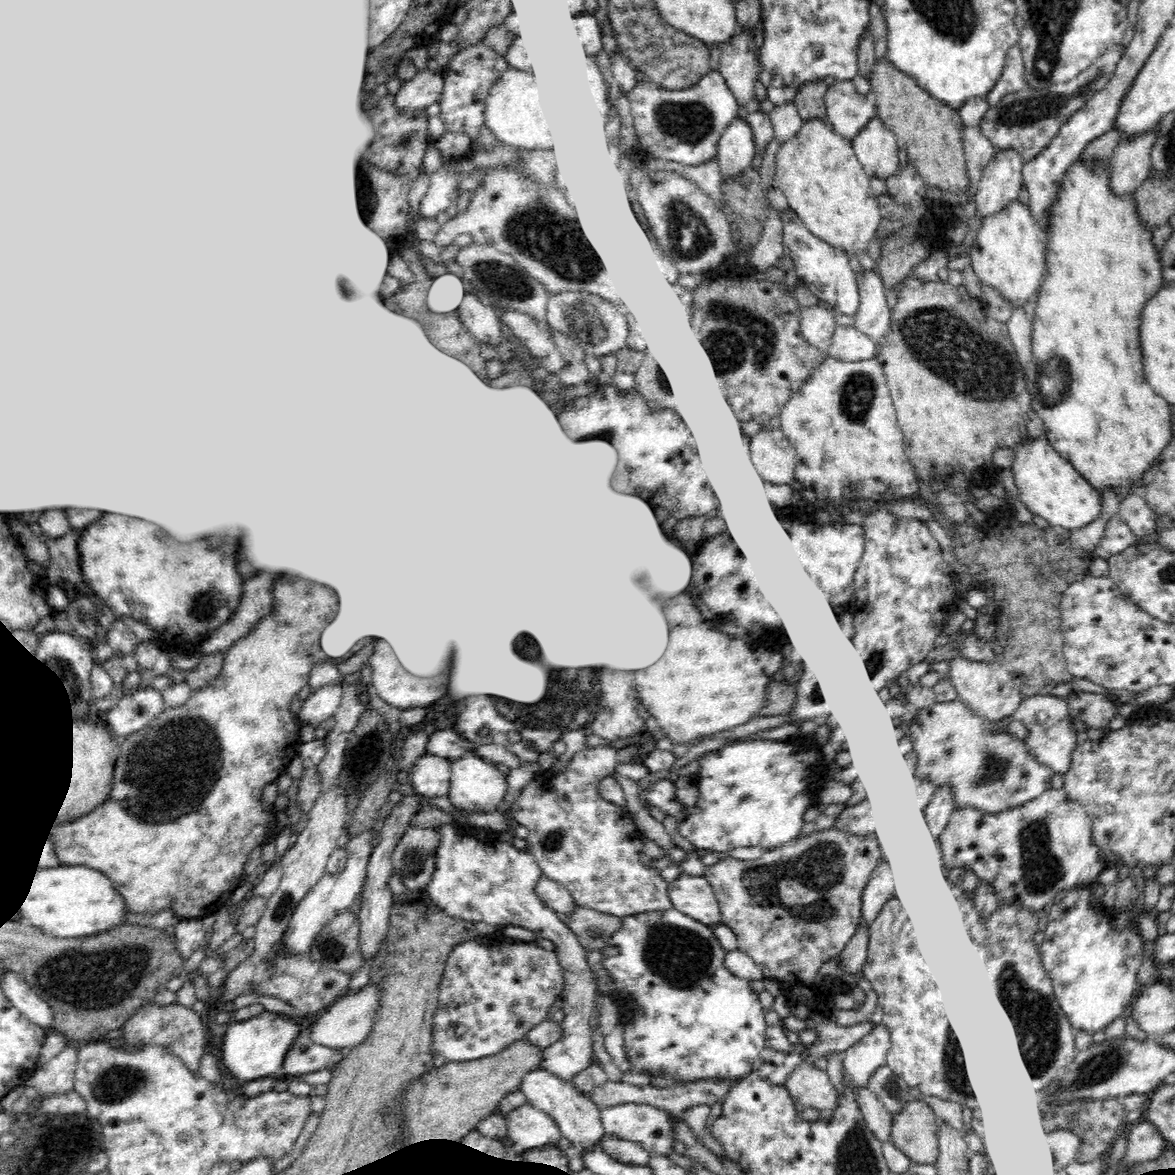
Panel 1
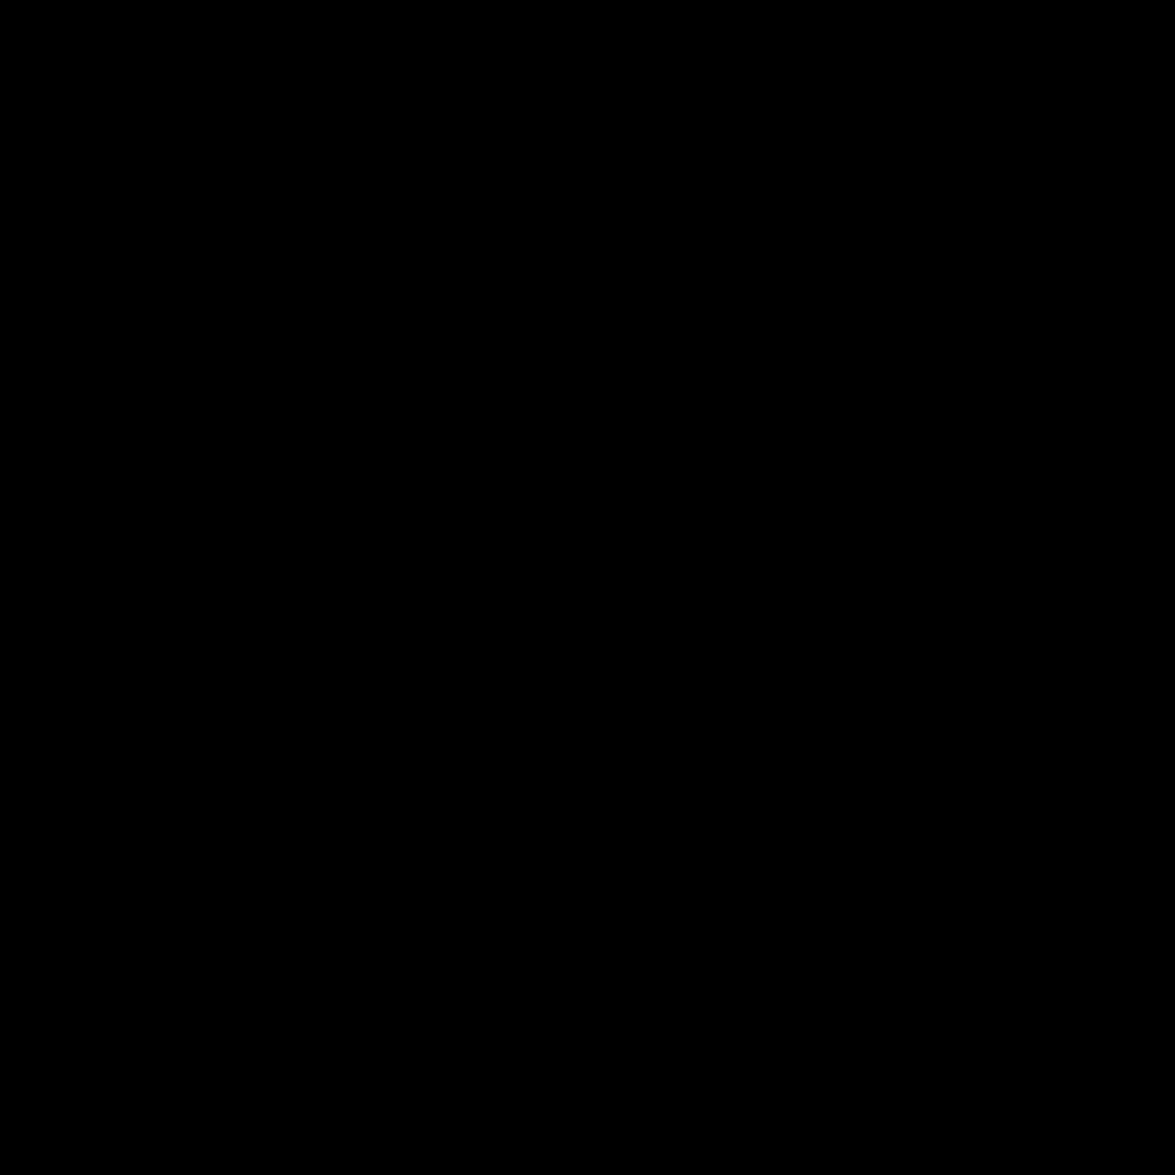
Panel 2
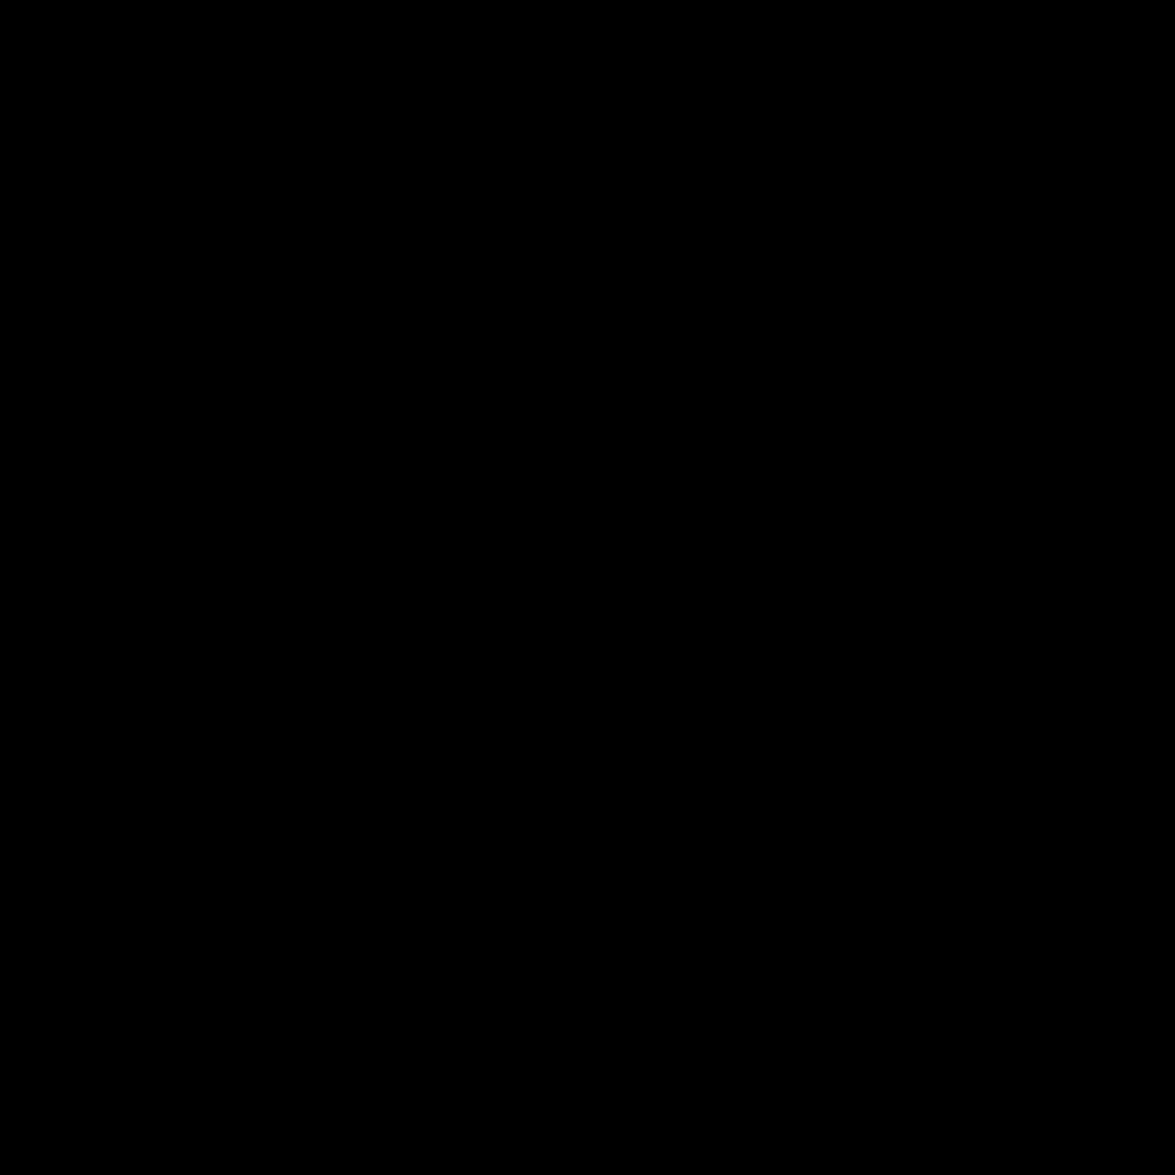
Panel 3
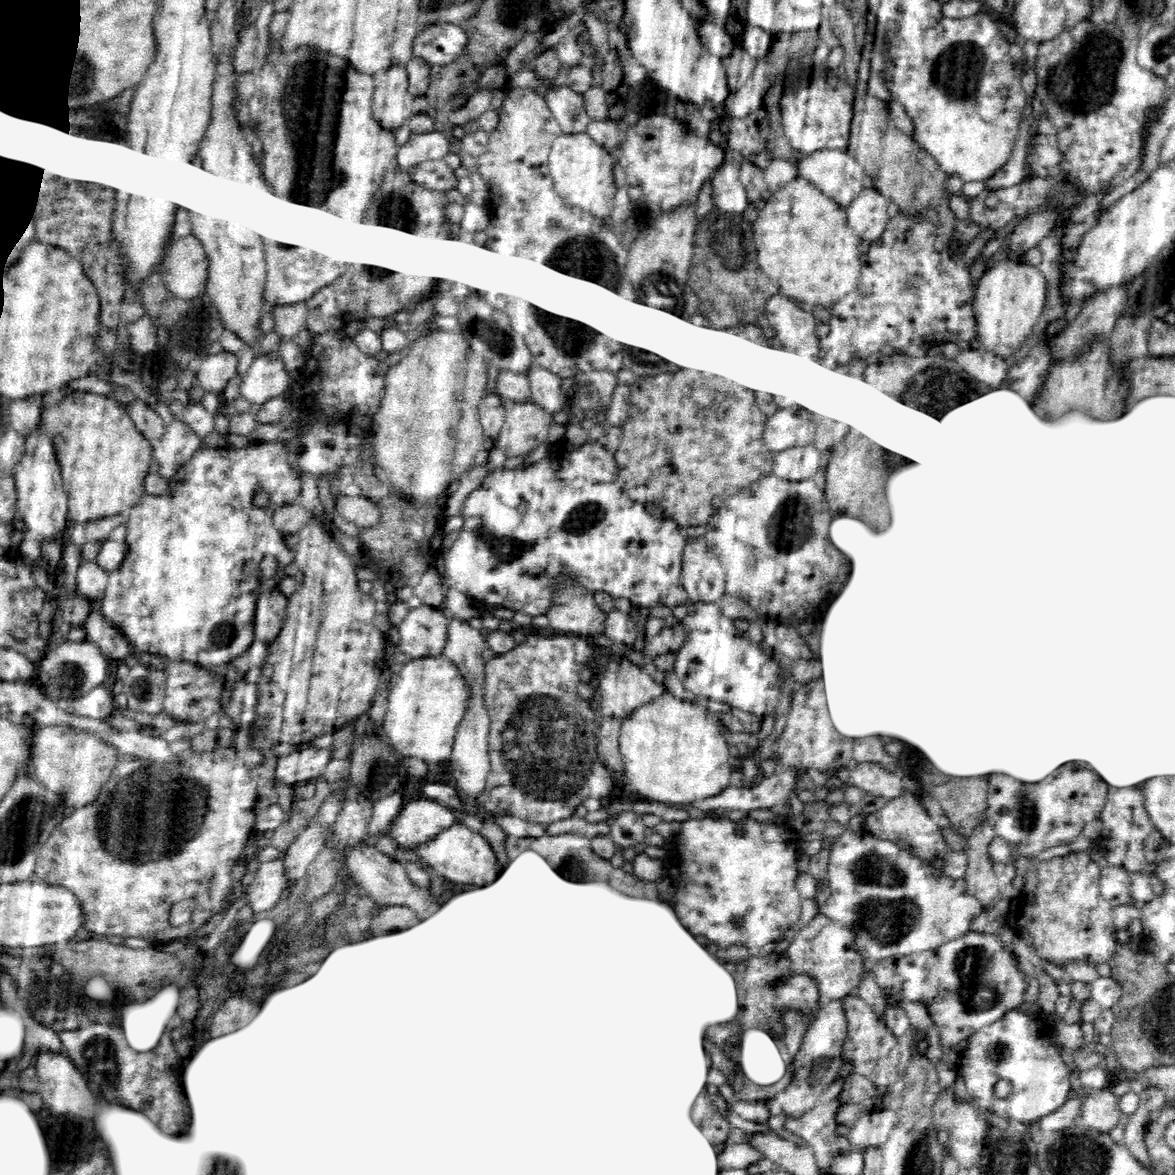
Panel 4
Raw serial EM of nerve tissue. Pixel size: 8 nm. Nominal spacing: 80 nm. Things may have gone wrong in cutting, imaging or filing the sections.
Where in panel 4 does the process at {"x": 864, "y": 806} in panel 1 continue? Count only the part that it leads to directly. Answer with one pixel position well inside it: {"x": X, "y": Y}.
{"x": 824, "y": 951}

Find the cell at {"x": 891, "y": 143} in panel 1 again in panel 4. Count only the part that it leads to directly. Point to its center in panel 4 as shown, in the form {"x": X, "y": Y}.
{"x": 868, "y": 215}

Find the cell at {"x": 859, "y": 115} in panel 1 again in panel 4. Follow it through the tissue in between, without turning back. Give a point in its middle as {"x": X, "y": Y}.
{"x": 837, "y": 173}

